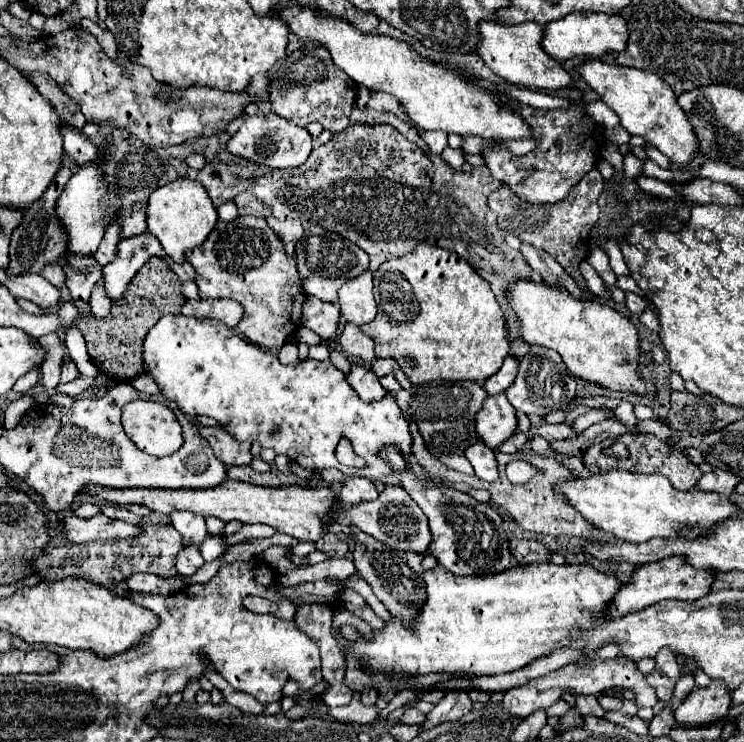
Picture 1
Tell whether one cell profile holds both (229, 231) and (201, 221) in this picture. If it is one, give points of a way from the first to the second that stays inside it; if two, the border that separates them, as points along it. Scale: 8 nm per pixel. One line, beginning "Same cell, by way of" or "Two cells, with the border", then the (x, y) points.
Two cells, with the border (185, 261), (187, 251), (200, 247), (200, 244), (203, 244), (204, 240), (208, 239), (208, 234), (213, 232), (219, 219)

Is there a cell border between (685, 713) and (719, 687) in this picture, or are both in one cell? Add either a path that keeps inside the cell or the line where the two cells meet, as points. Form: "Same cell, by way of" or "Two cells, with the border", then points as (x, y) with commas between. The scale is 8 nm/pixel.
Same cell, by way of (695, 700)

